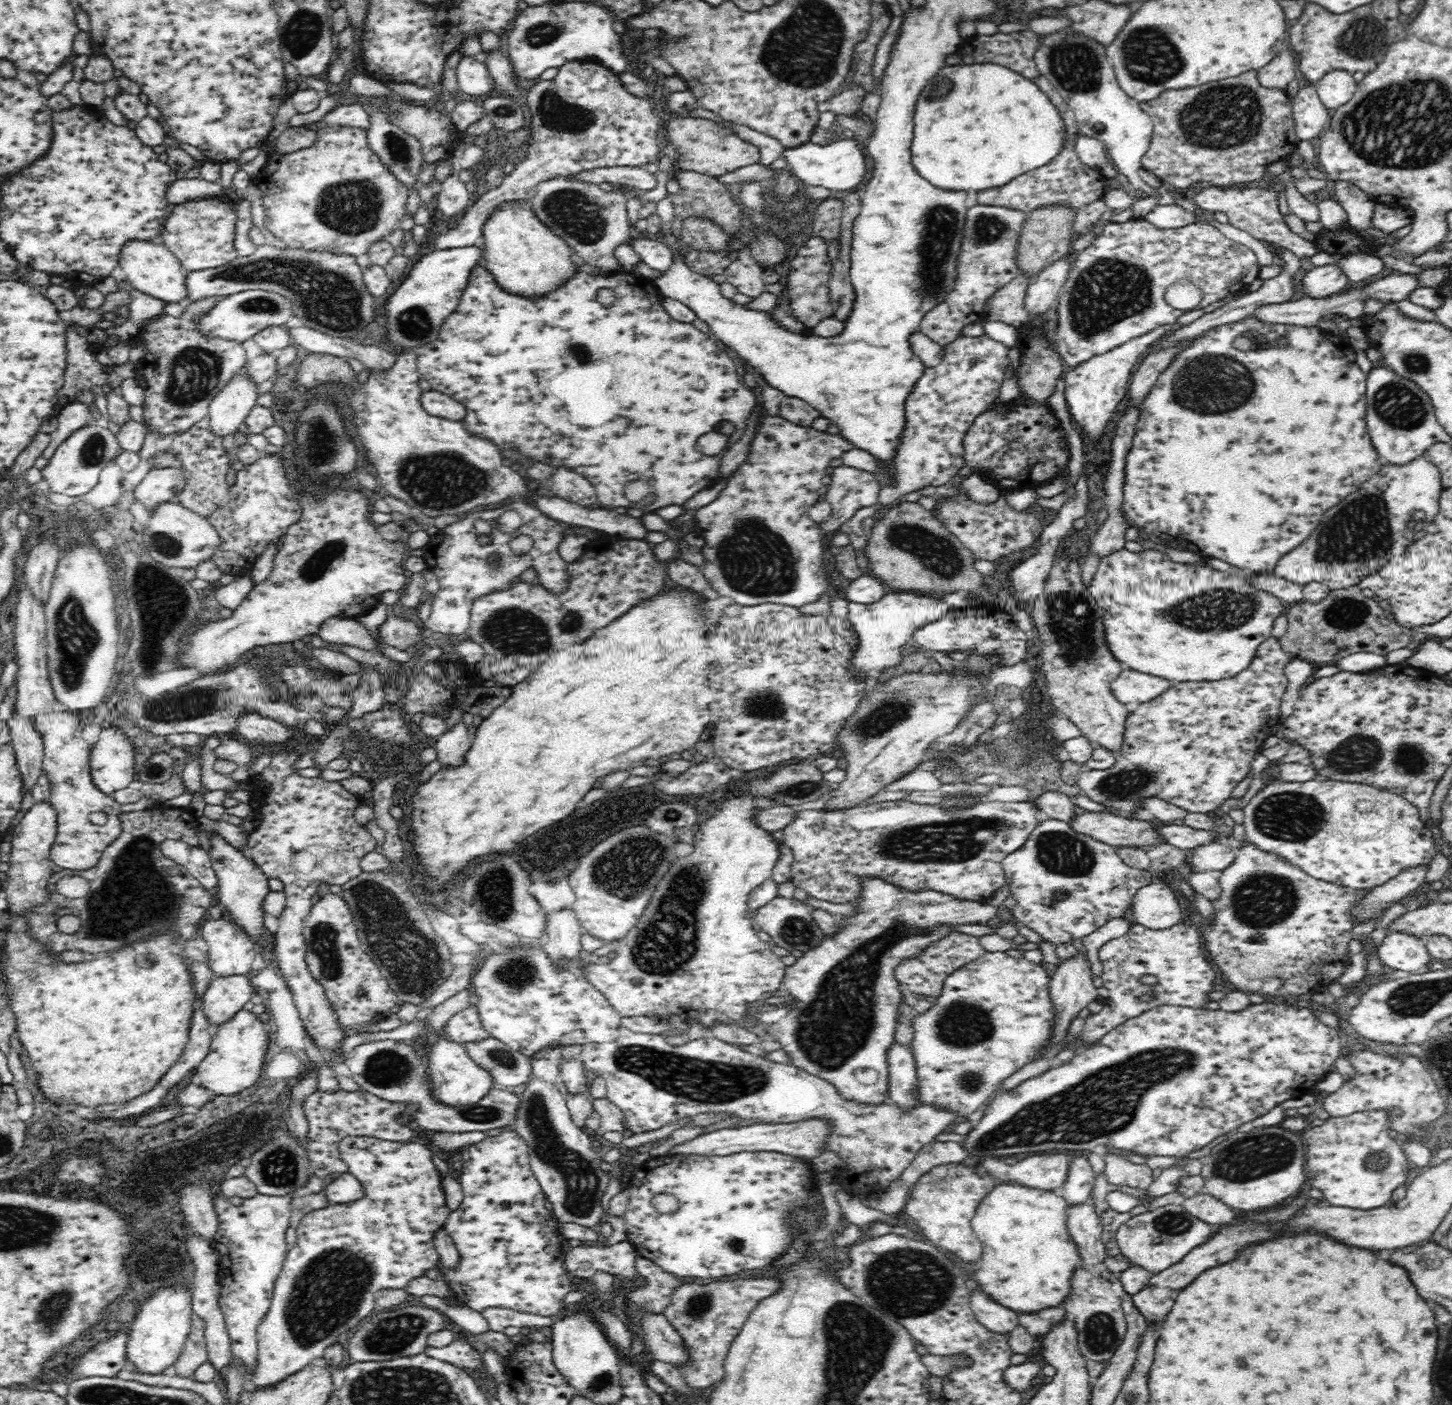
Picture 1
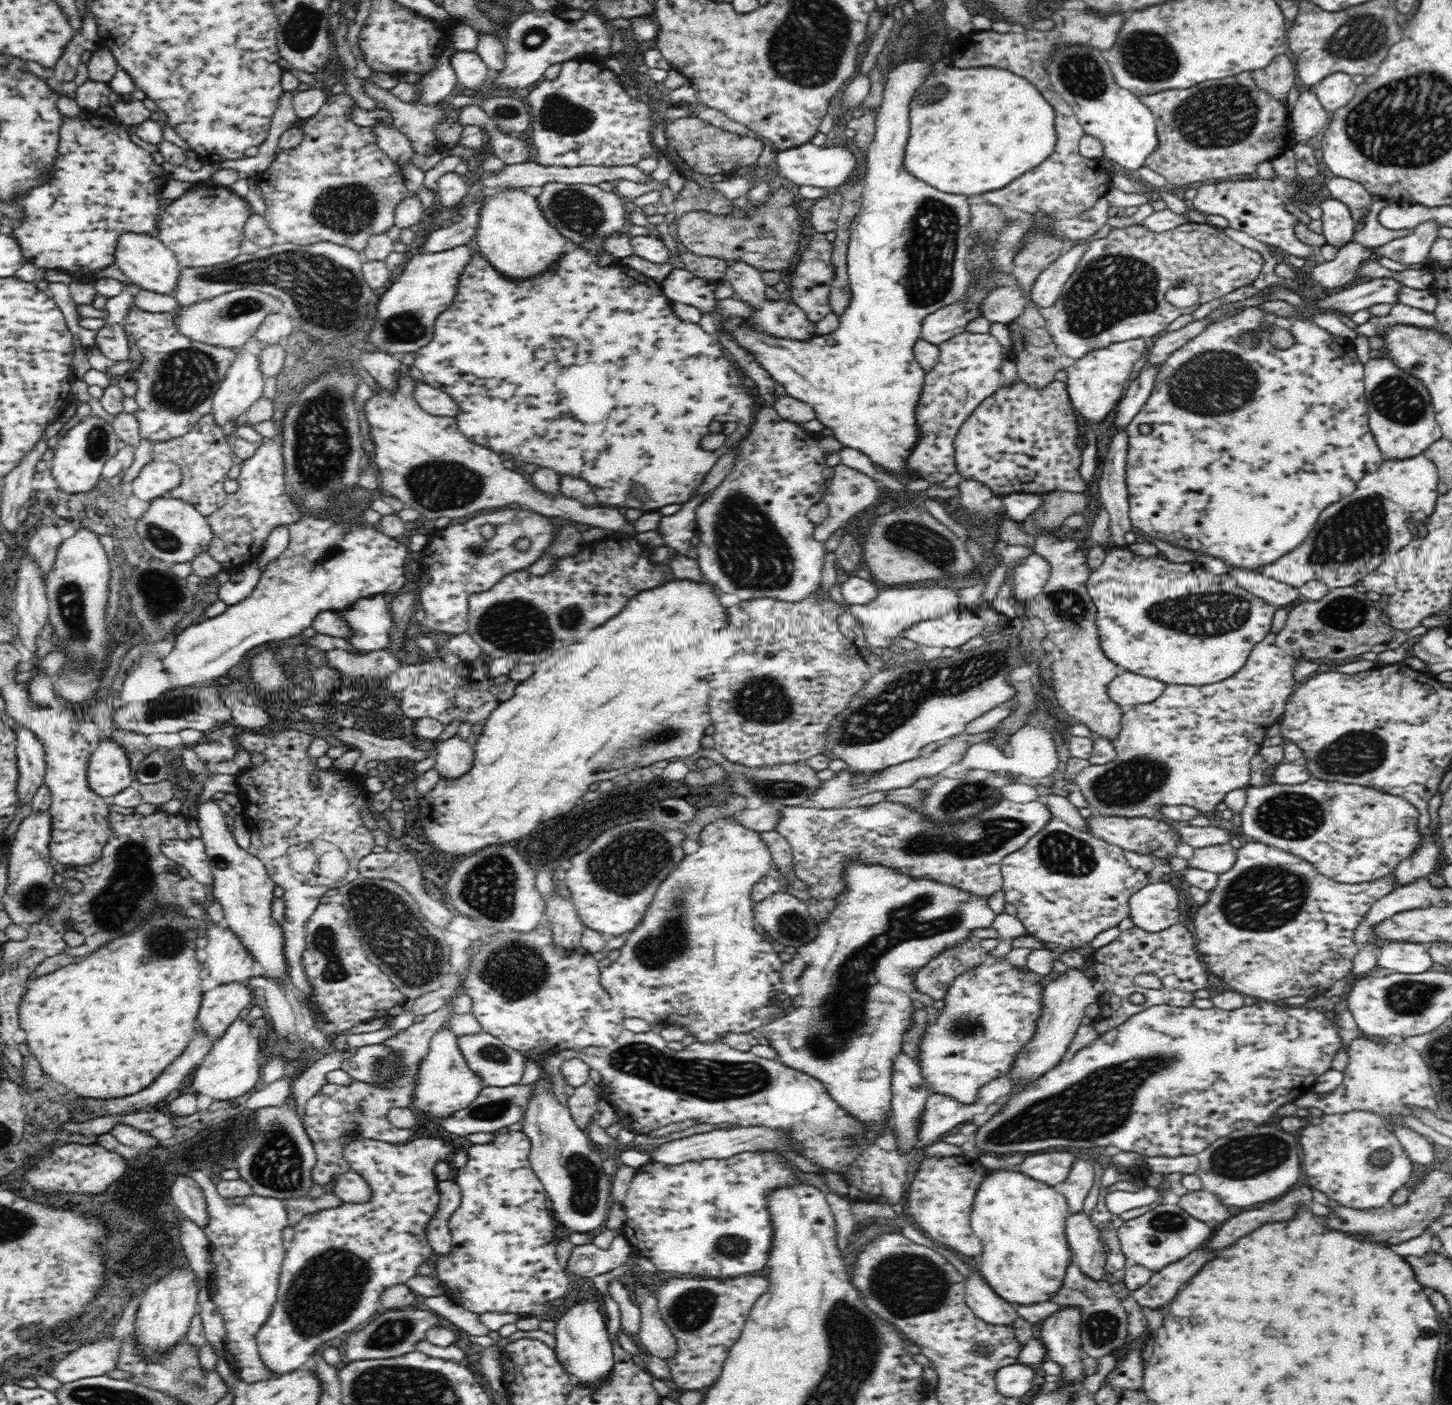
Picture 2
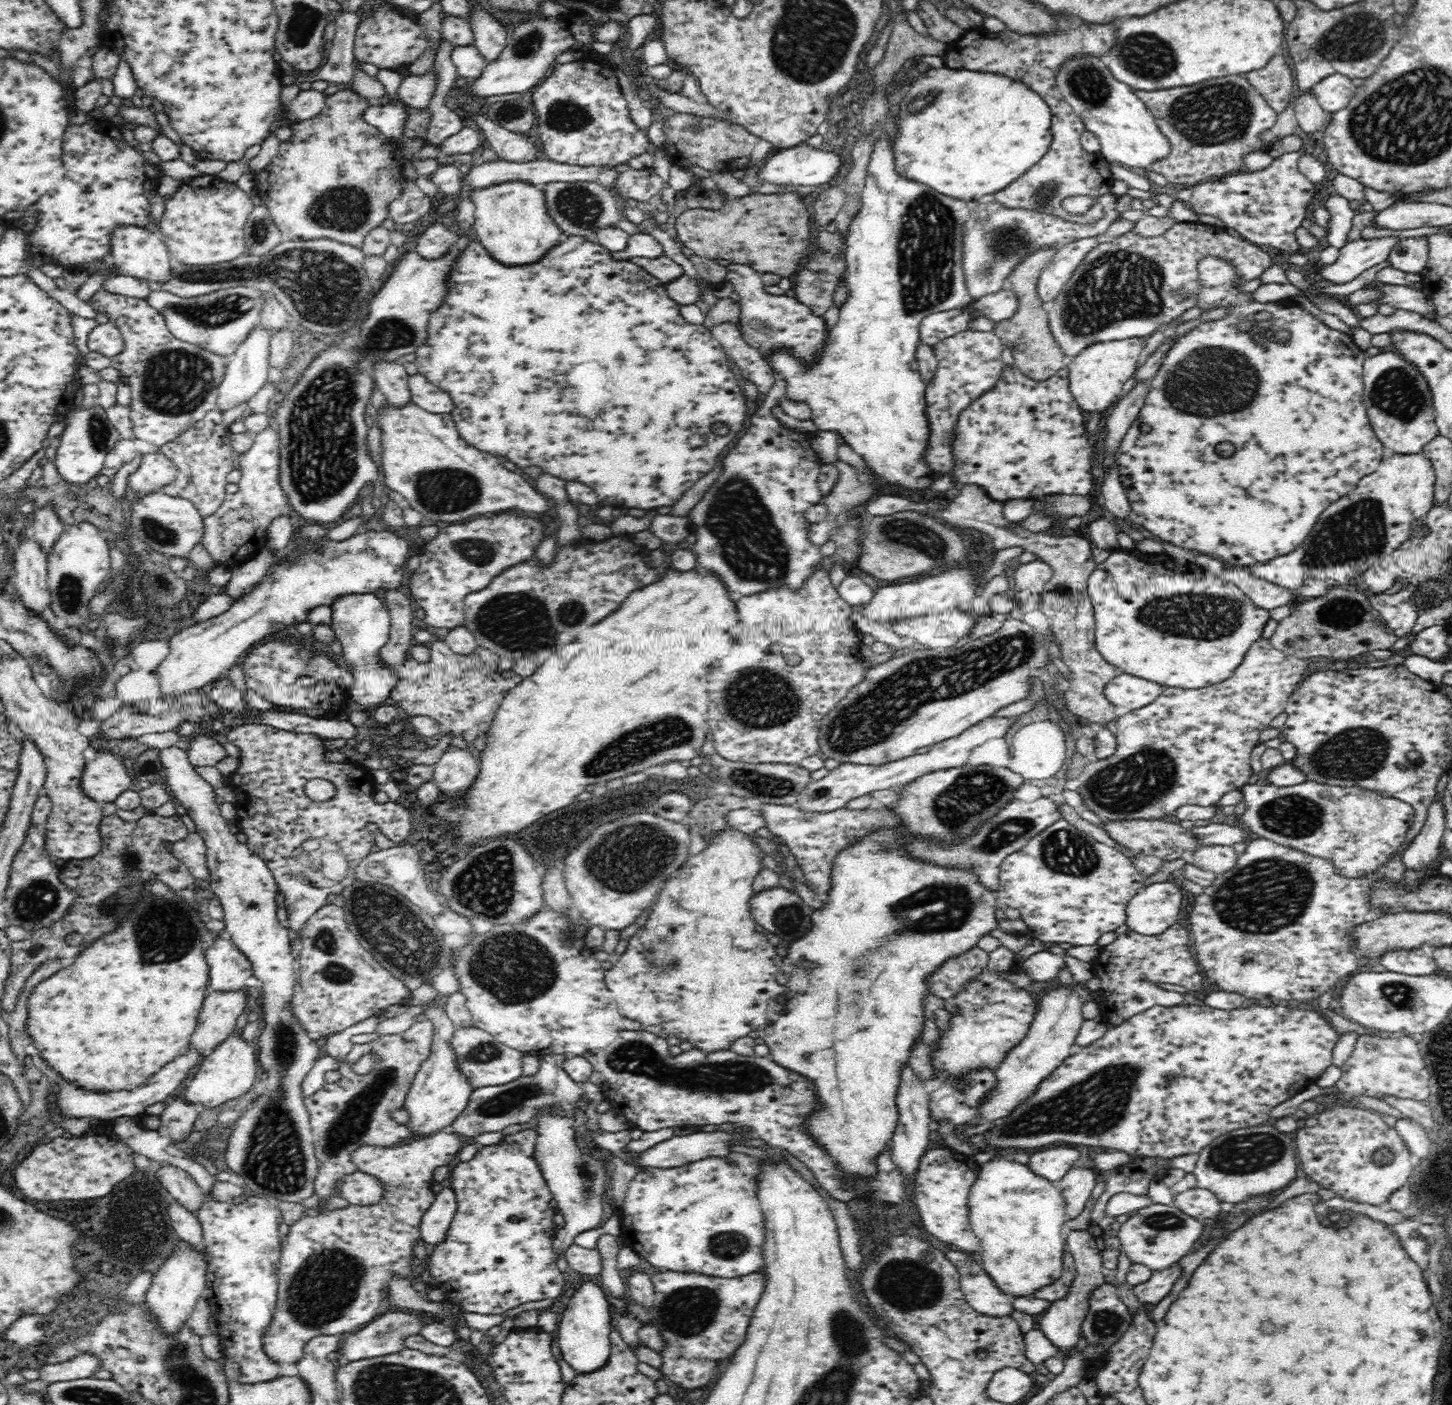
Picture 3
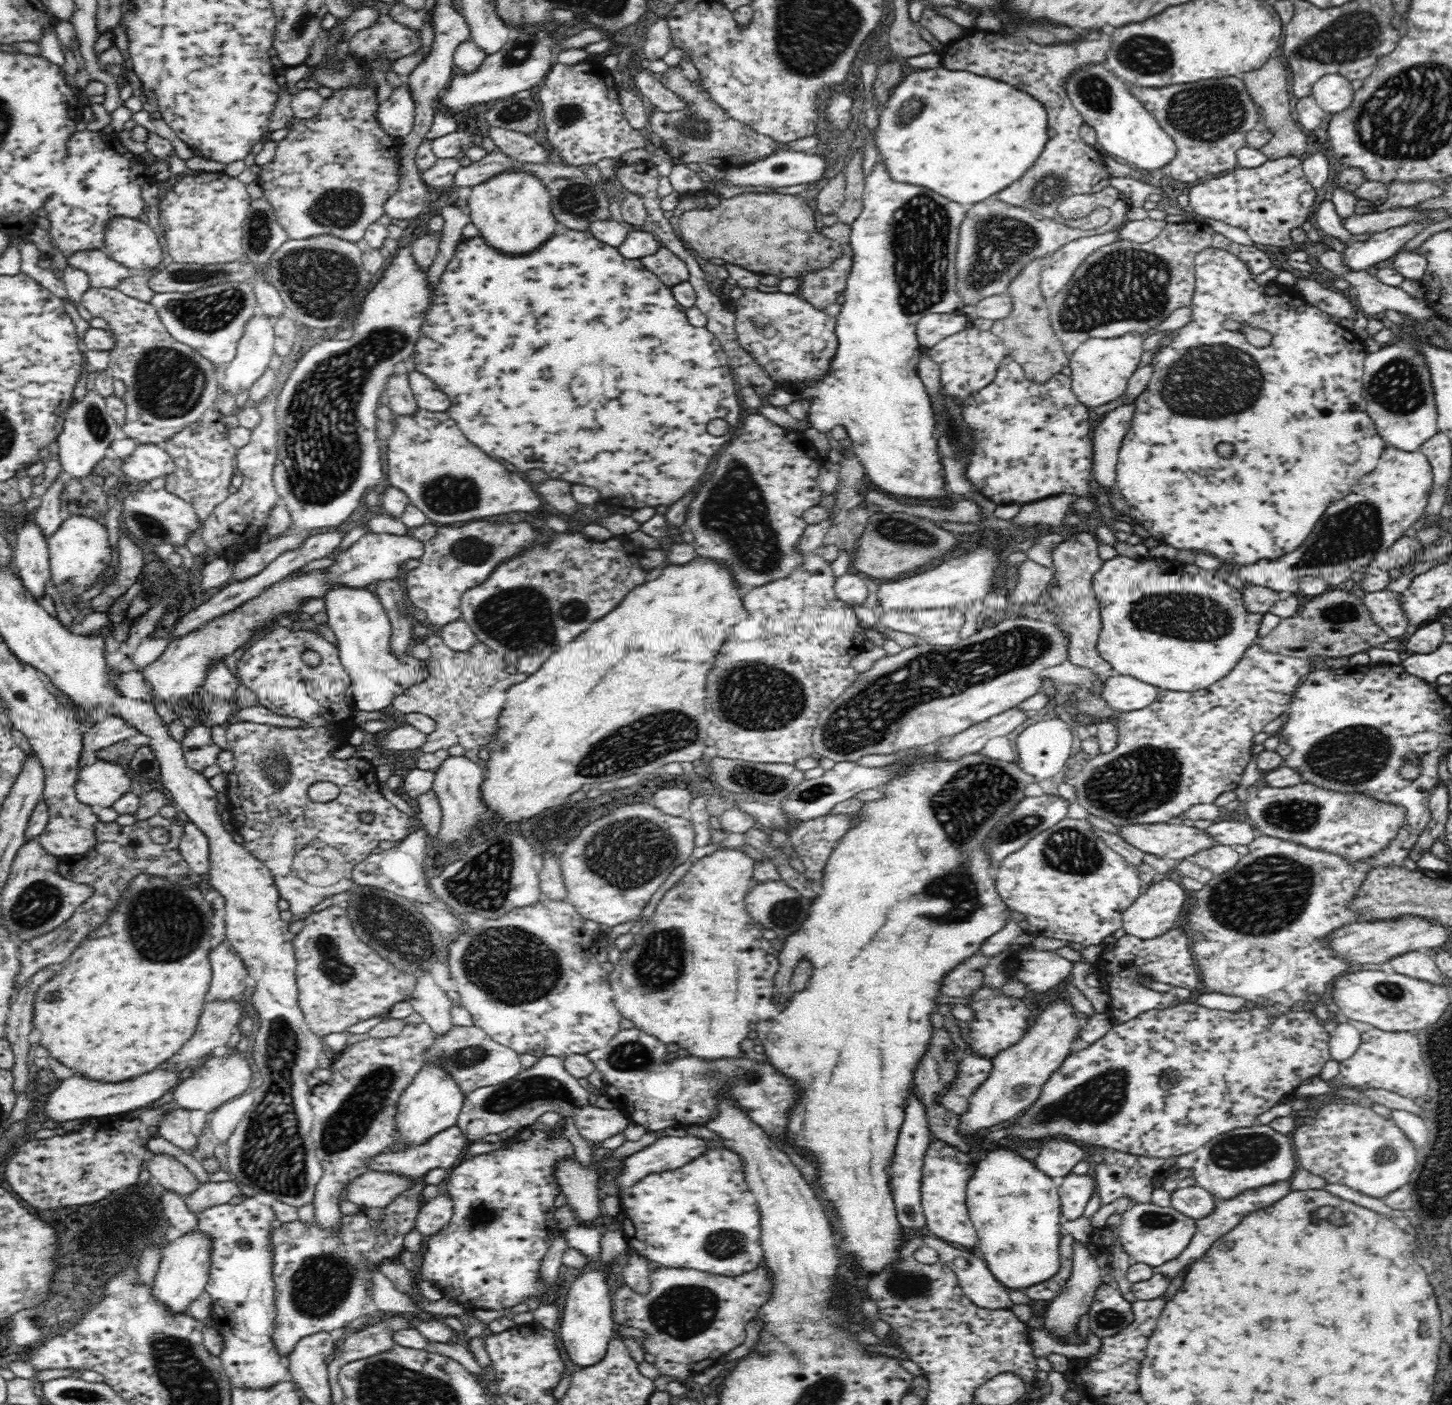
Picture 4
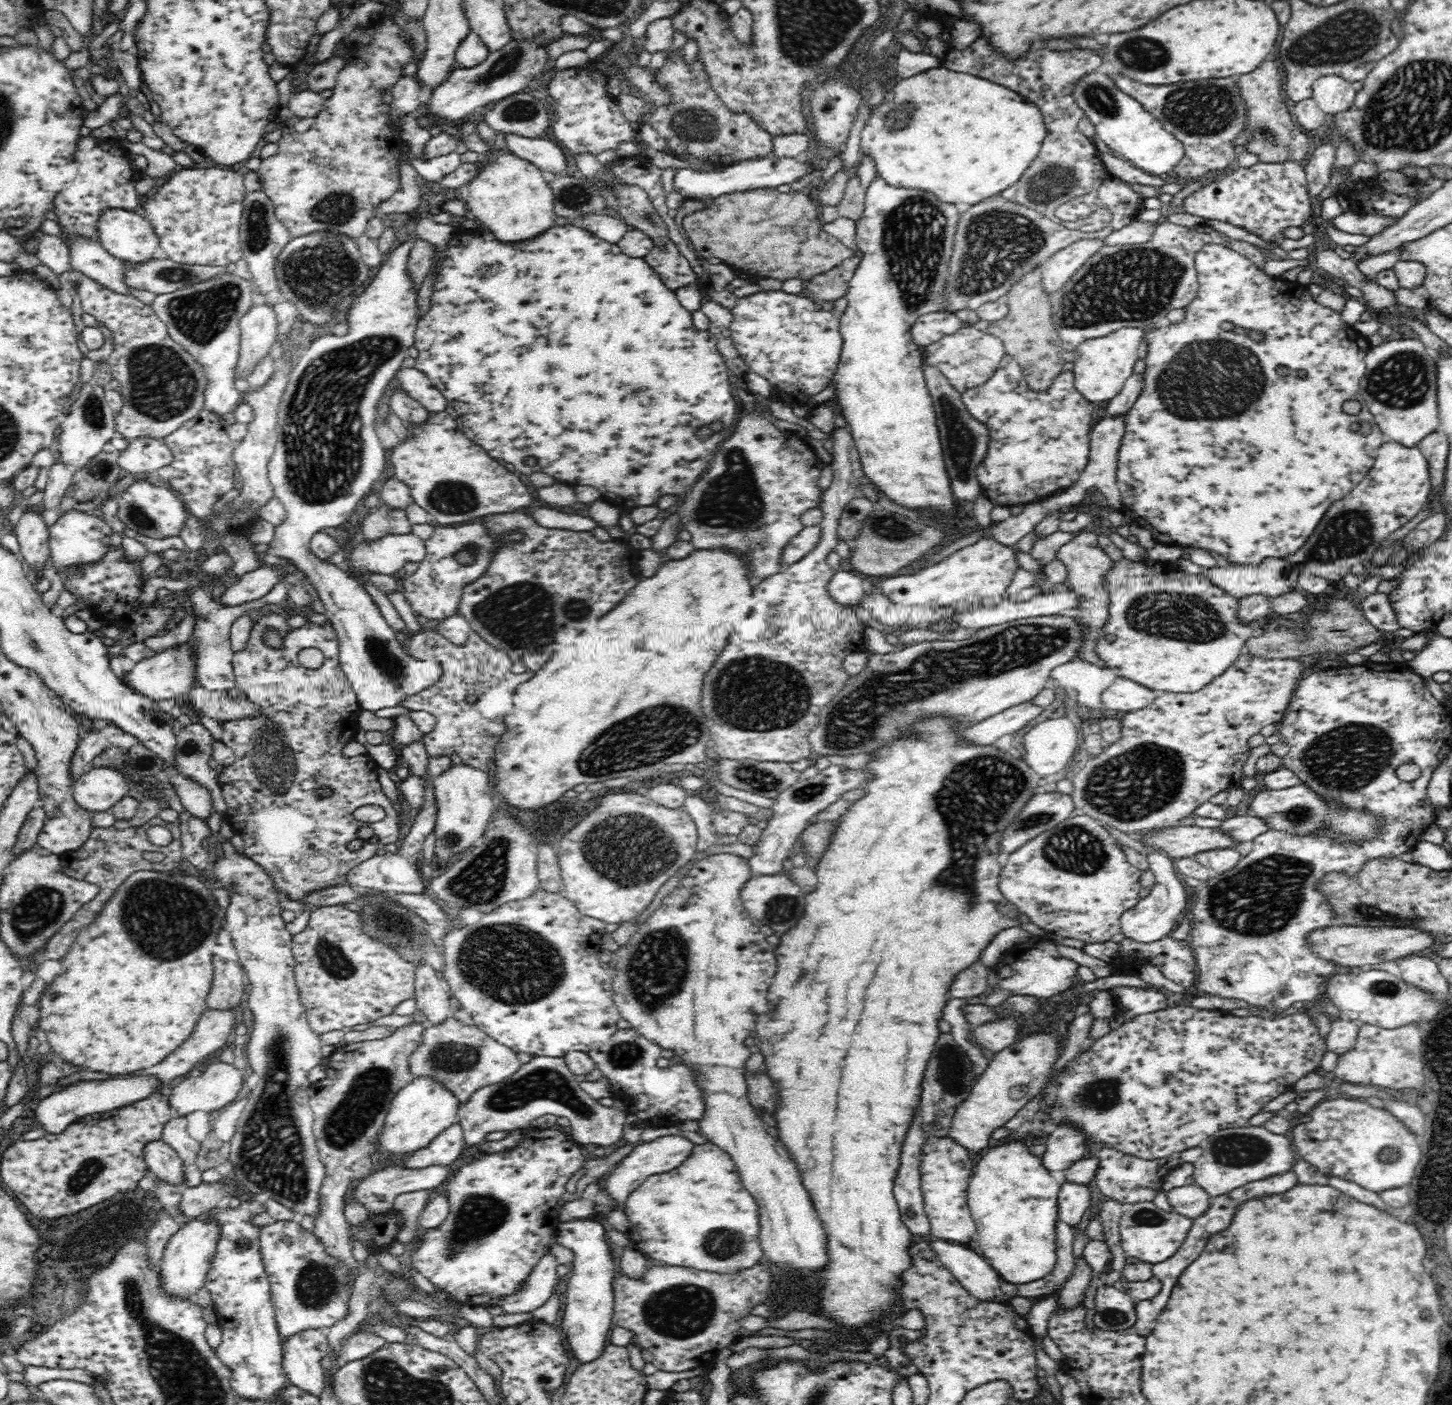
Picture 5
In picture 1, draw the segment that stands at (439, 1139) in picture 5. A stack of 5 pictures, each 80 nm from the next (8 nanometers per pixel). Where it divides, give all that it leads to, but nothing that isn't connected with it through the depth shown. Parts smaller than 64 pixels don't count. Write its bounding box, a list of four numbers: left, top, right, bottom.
[252,1137,451,1388]

